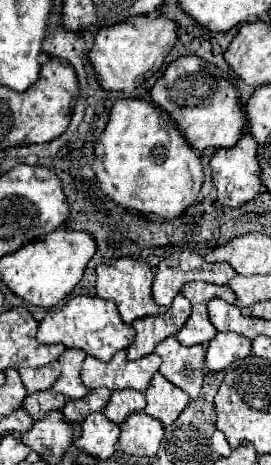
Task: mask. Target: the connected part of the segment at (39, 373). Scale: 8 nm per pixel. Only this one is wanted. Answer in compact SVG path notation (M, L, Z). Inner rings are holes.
M58 361L46 365L46 367L40 367L40 369L30 369L30 367L20 369L20 377L22 377L22 383L24 383L28 393L50 389L54 385L54 381L58 379L58 375L60 375Z

